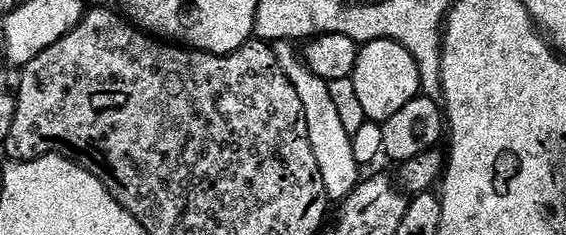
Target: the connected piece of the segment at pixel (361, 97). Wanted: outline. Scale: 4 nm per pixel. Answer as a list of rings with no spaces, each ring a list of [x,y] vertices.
[[[372,41],[360,46],[351,78],[352,85],[353,97],[357,100],[358,107],[369,116],[366,118],[373,123],[384,123],[421,93],[419,65],[410,51],[399,43]]]

